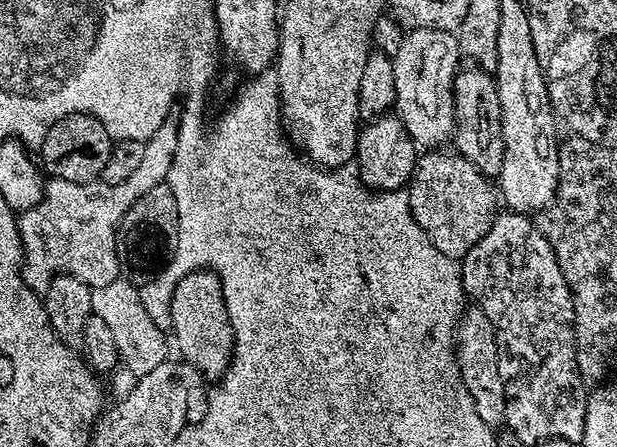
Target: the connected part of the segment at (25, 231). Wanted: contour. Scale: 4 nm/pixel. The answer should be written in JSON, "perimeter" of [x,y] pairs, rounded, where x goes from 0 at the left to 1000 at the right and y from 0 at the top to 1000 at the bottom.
{"perimeter":[[[279,268],[264,273],[250,304],[233,320],[237,349],[230,349],[230,369],[216,385],[211,403],[198,412],[138,412],[79,396],[71,412],[65,459],[34,477],[29,488],[32,544],[39,548],[36,602],[41,635],[60,653],[70,651],[75,640],[71,613],[112,613],[146,642],[193,624],[198,588],[194,566],[188,562],[188,523],[194,517],[194,494],[225,443],[243,430],[243,421],[271,400],[290,320],[287,275]]]}

